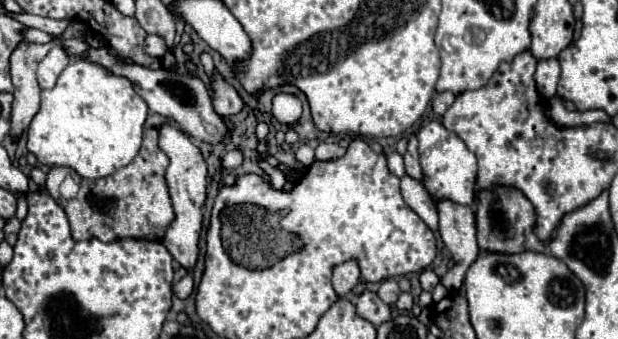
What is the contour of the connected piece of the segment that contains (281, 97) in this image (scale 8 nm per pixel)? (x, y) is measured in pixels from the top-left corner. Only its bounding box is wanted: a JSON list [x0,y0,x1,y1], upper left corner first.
[273,93,301,125]

